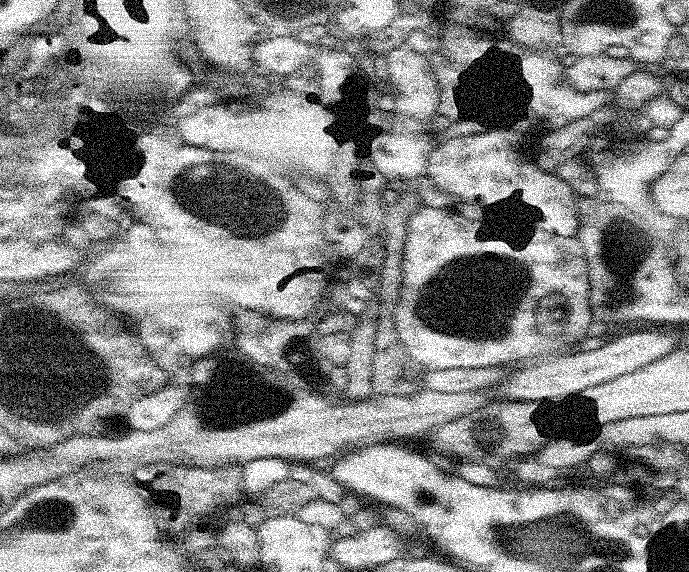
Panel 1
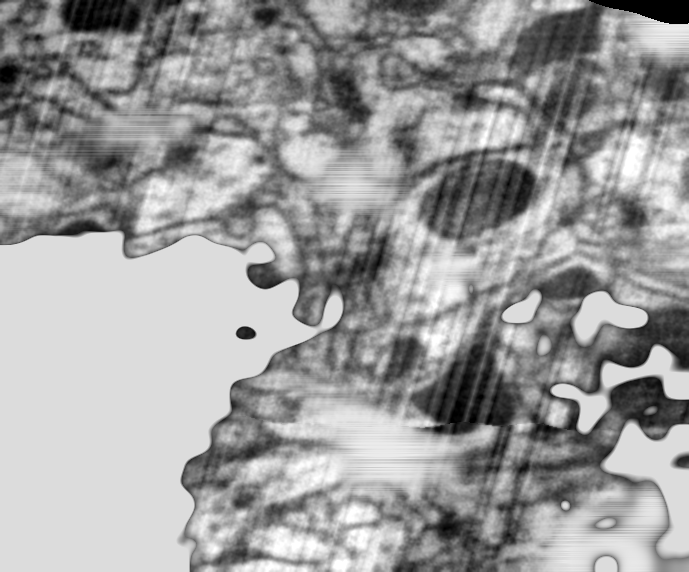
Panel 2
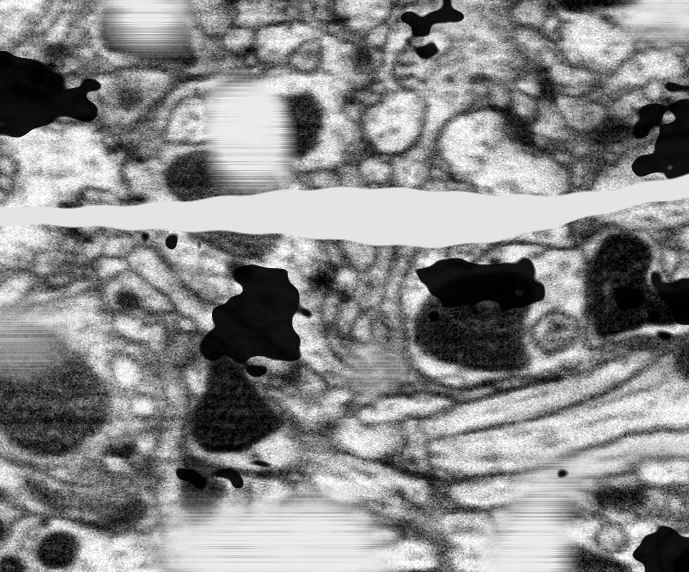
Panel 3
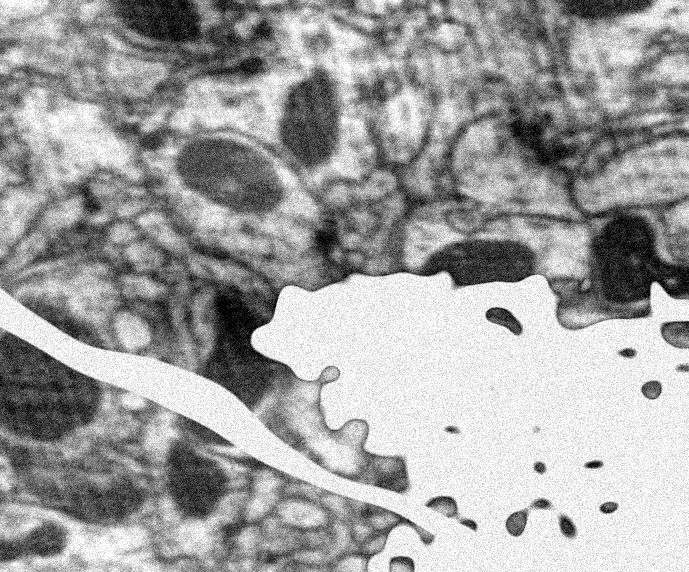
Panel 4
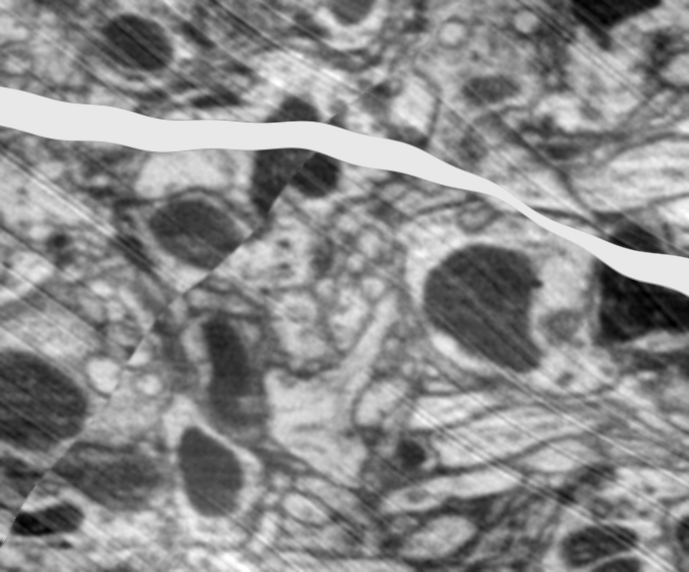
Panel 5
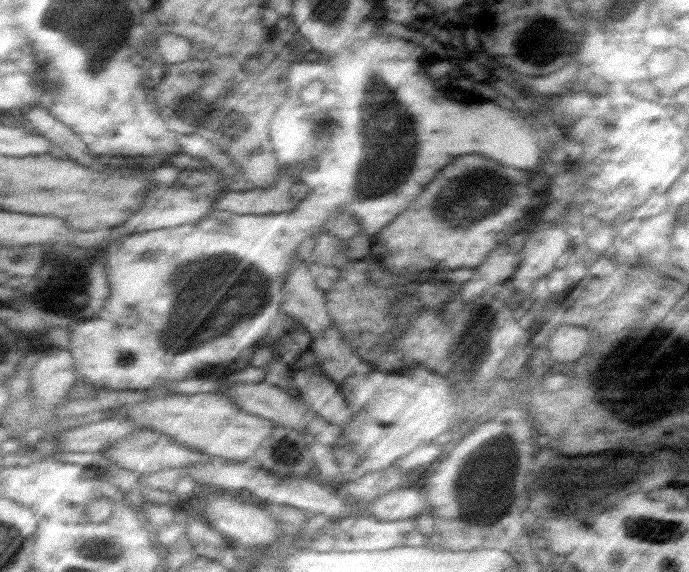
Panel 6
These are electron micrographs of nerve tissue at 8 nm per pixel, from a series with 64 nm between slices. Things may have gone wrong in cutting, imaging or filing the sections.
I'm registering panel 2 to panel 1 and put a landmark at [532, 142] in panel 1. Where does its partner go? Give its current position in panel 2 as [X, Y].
[172, 141]

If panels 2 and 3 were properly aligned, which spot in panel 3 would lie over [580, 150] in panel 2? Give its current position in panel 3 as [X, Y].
[124, 144]

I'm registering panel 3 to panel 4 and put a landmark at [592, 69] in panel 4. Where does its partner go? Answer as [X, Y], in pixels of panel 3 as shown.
[581, 66]

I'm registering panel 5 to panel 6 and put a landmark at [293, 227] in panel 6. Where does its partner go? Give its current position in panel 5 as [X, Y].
[405, 225]

